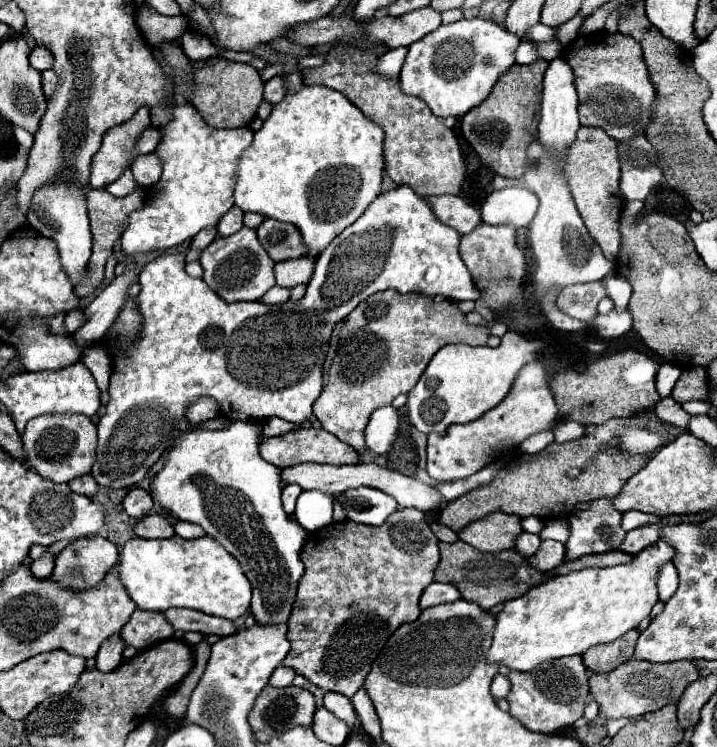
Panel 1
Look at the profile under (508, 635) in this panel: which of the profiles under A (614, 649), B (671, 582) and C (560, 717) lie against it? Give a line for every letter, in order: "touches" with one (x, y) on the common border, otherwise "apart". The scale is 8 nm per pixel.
A: touches (608, 642)
B: touches (656, 578)
C: touches (545, 661)

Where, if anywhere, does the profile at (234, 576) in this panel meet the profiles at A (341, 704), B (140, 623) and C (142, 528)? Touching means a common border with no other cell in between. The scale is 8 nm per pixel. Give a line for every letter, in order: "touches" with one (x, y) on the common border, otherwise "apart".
A: apart
B: touches (149, 610)
C: touches (154, 538)

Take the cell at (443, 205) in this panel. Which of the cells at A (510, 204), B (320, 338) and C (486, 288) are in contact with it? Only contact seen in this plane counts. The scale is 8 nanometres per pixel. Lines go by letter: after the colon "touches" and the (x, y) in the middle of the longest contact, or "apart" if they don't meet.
A: touches (480, 214)
B: touches (441, 220)
C: touches (472, 230)

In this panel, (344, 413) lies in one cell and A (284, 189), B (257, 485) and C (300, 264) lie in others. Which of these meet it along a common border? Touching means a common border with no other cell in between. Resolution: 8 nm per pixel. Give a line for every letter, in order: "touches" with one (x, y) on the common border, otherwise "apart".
A: apart
B: apart
C: apart

